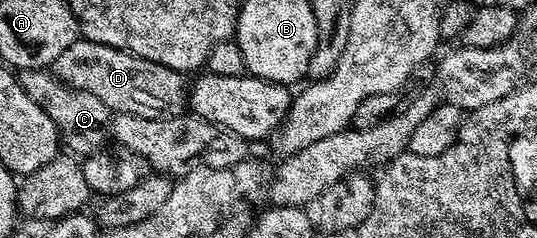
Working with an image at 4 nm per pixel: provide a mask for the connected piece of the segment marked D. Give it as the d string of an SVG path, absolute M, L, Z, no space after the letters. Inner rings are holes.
M78 40L67 48L67 52L63 52L63 56L59 56L59 60L53 62L51 70L65 85L91 92L91 96L99 96L113 114L174 118L187 110L189 86L182 71L155 64L107 44Z

